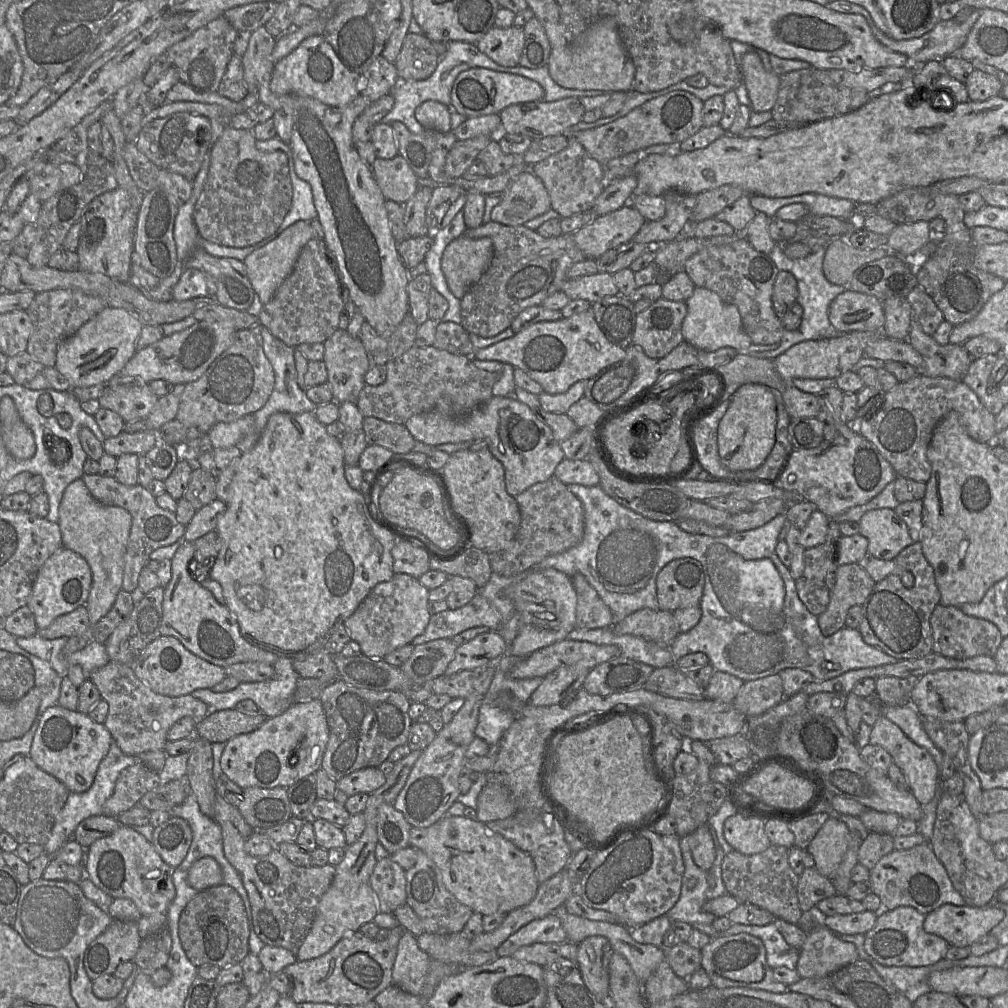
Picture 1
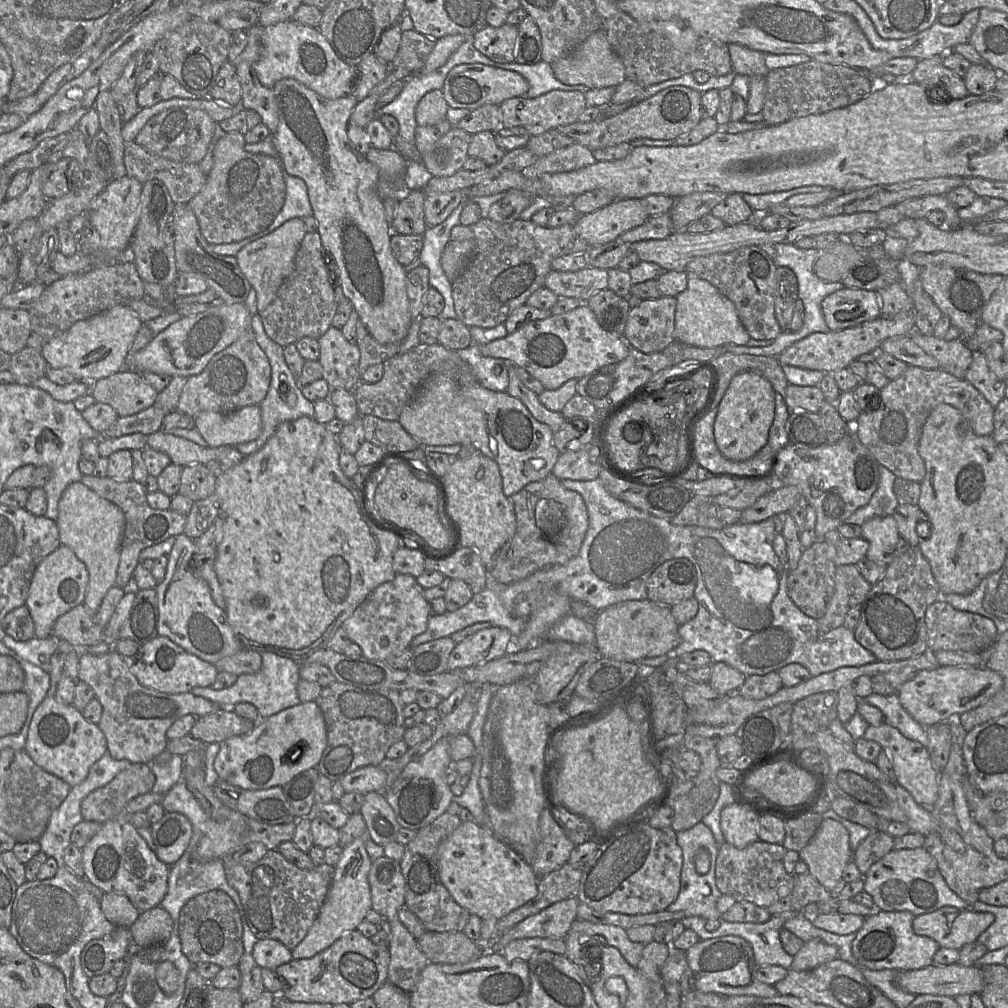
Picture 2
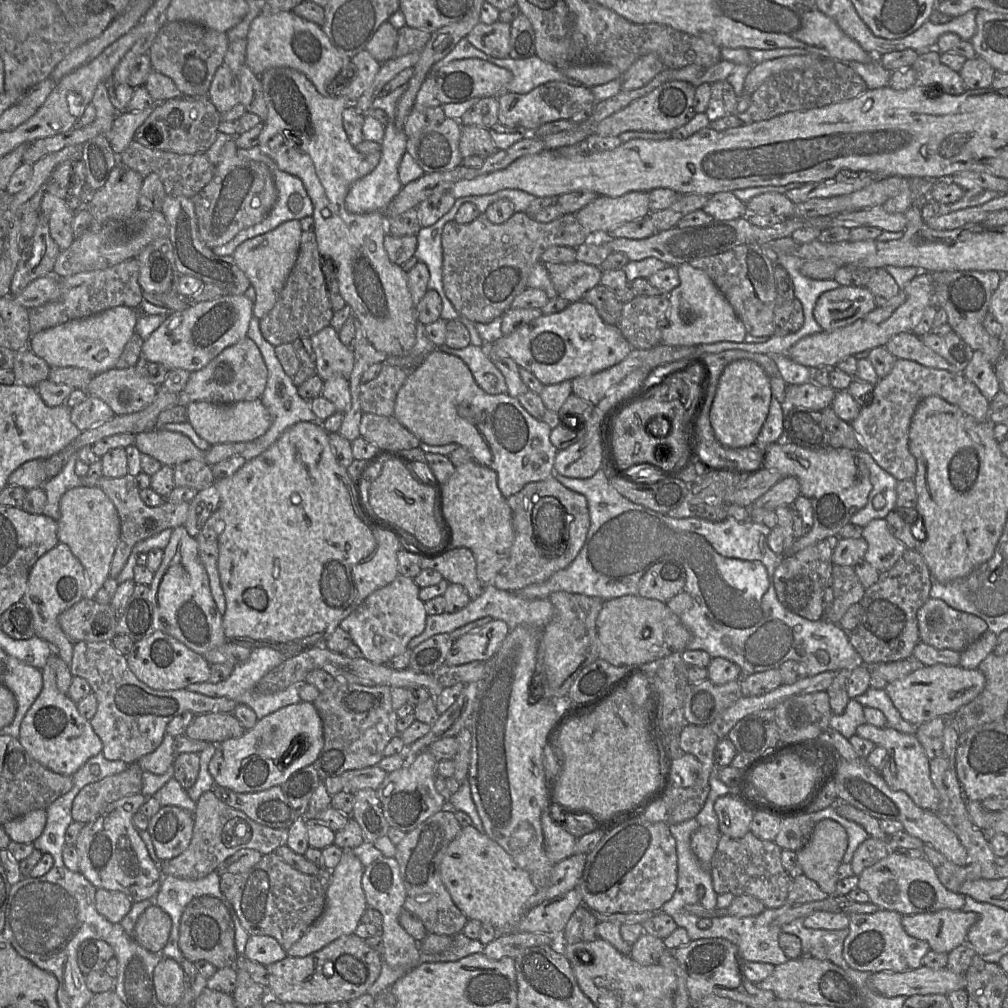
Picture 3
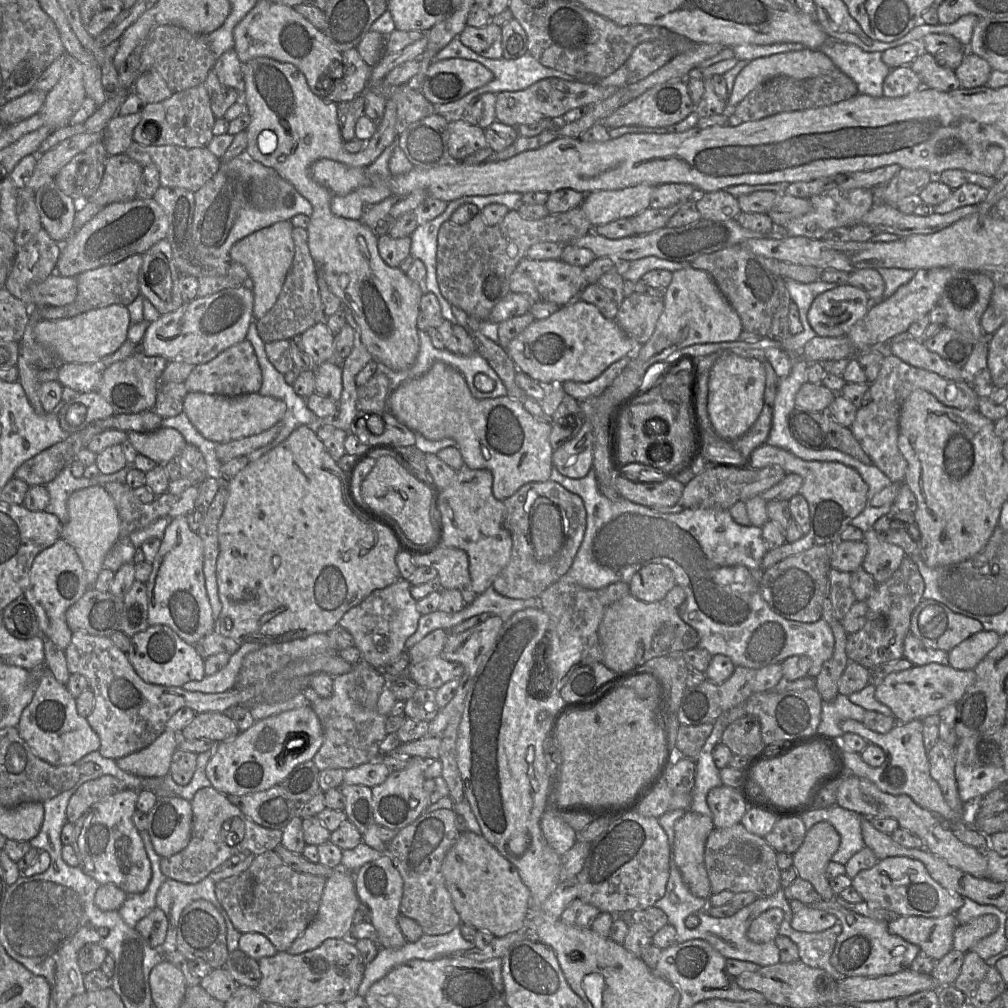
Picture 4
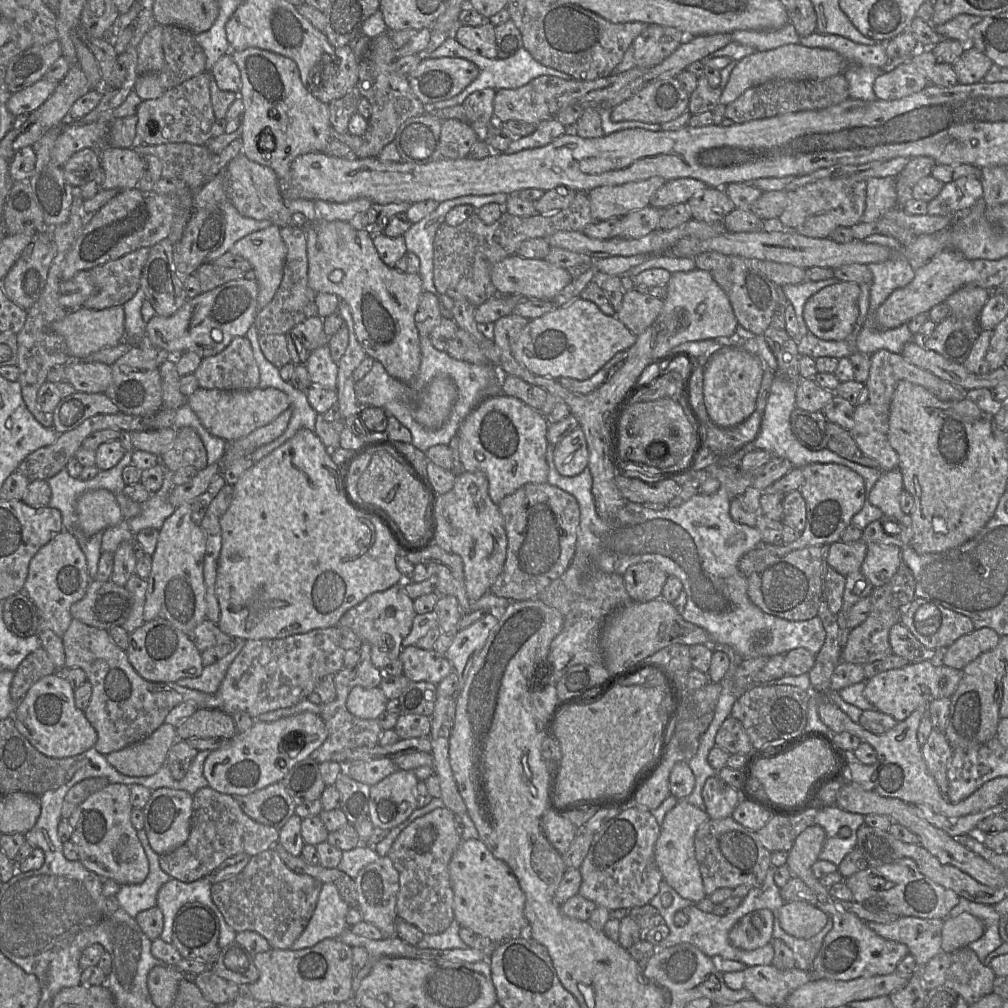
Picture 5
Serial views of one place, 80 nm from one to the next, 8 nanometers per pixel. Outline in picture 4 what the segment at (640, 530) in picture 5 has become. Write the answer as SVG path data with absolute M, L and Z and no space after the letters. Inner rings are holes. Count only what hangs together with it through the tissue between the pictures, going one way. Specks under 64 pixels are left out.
M553 465L550 480L578 495L586 509L586 529L582 543L569 570L558 580L597 590L615 582L629 583L632 576L649 564L663 564L671 569L676 584L686 593L687 608L680 615L682 620L694 628L700 641L698 648L706 649L712 656L728 656L735 666L759 670L771 664L781 664L790 656L807 656L811 659L808 676L815 678L825 661L831 658L835 639L832 629L823 619L814 623L787 620L773 612L763 599L760 578L763 573L762 560L768 551L757 526L742 526L724 509L685 509L680 513L661 513L633 503L621 496L609 499L598 488L595 471L580 479L561 475Z

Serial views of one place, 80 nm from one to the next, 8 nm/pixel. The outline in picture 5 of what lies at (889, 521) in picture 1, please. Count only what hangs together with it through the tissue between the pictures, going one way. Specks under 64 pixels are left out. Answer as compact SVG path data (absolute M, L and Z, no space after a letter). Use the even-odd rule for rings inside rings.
M867 544L867 554L860 572L871 582L873 587L888 583L903 564L901 550L897 546Z

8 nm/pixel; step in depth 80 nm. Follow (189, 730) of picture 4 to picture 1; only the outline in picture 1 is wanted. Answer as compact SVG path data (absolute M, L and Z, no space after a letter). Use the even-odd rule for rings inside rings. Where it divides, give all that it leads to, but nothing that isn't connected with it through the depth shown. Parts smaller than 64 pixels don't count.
M235 708L209 711L205 718L197 721L195 736L211 743L226 743L237 735L256 730L266 719L260 711L257 714L242 713Z

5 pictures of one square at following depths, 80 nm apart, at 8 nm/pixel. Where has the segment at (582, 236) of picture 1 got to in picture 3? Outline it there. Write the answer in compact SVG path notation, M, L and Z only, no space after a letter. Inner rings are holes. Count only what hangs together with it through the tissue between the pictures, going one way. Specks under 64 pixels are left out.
M633 191L620 197L598 195L575 215L588 234L605 236L614 228L649 213L649 192Z

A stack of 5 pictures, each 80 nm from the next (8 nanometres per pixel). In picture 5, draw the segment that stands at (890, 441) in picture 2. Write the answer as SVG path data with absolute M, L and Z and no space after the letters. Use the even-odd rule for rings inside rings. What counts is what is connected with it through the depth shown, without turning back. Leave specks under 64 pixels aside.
M878 350L870 355L871 366L865 384L865 394L854 407L854 426L850 434L859 449L879 463L881 471L898 469L899 458L888 441L890 404L898 382L905 380L921 385L942 401L958 401L967 398L965 388L944 381L929 371L908 362L901 354L888 350Z

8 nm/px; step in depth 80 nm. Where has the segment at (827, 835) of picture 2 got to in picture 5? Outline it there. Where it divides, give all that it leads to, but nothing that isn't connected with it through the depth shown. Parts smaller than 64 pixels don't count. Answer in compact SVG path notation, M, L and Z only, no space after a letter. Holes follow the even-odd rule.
M821 826L806 828L794 839L786 862L792 877L801 879L816 895L819 903L832 899L828 888L824 887L812 872L812 865L818 860L825 839L825 830Z

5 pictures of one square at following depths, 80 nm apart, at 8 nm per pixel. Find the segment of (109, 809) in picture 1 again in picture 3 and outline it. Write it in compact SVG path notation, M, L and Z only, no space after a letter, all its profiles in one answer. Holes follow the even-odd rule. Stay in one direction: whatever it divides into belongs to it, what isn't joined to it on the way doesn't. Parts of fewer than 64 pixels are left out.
M133 763L126 771L86 785L73 801L73 820L86 824L103 814L111 803L141 793L142 776L143 770Z

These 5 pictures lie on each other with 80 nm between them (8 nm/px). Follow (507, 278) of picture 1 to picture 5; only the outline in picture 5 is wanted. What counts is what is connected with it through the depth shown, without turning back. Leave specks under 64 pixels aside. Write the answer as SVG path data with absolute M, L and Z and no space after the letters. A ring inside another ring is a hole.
M576 192L573 202L566 209L551 214L522 217L504 211L496 222L488 225L482 221L477 213L474 213L457 226L450 226L443 222L438 227L434 238L433 279L435 287L441 294L445 294L454 300L466 300L477 307L498 295L497 289L491 281L491 270L495 264L503 259L517 255L517 249L523 241L532 238L547 239L559 231L583 232L584 228L592 222L594 222L594 219L587 192Z

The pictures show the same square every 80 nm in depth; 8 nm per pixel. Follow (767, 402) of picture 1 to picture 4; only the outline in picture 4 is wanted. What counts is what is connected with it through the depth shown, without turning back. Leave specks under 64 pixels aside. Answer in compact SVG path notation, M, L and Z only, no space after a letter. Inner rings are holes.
M720 352L708 380L708 414L718 436L733 441L752 427L765 404L765 382L765 370L759 360L733 352Z

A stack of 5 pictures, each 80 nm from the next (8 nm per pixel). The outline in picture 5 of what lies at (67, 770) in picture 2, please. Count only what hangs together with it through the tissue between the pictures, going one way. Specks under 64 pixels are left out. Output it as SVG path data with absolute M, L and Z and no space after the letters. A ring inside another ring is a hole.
M62 673L45 676L33 684L17 703L11 717L18 731L42 754L52 758L74 757L94 747L98 735L75 705L74 689Z

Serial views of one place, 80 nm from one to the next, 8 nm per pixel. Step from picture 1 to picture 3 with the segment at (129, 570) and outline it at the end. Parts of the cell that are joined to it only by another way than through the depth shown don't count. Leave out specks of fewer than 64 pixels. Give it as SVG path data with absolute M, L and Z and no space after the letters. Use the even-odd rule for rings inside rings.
M127 474L120 478L101 477L99 479L88 476L81 477L83 486L102 489L114 504L120 519L120 538L115 550L110 568L110 577L117 579L123 570L133 547L140 541L154 537L166 529L183 526L189 511L189 502L173 503L167 499L160 506L149 507L140 497L140 489L135 483L135 477Z

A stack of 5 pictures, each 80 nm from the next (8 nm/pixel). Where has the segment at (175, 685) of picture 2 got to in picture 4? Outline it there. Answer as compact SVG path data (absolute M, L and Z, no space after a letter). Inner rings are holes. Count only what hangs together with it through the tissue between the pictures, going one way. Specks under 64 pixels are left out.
M165 625L149 626L145 631L131 637L127 656L139 677L150 684L183 687L187 682L200 681L206 676L204 659L195 647Z

